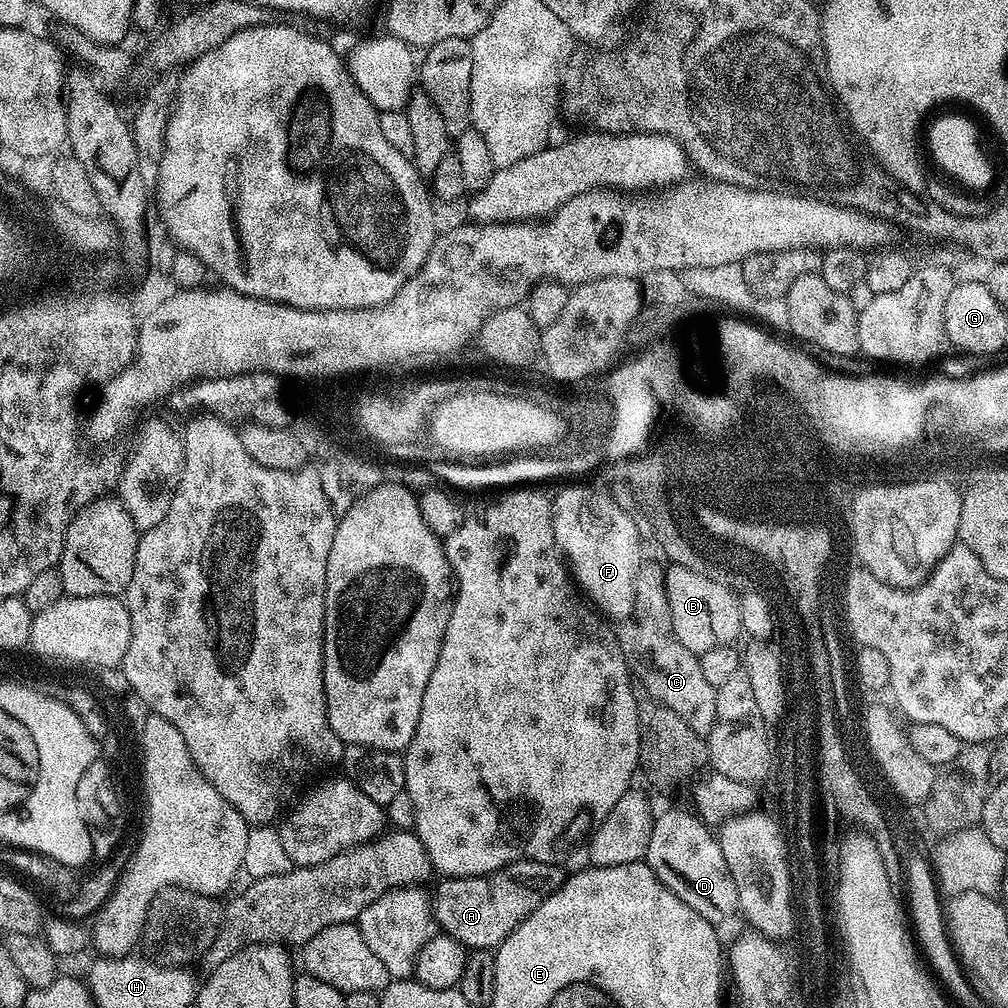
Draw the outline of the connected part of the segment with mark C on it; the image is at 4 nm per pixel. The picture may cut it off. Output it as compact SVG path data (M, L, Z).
M659 583L648 584L645 588L643 585L642 594L637 595L631 616L619 628L618 655L624 661L631 679L648 691L645 692L647 699L656 700L678 714L678 718L685 720L694 734L707 737L709 730L718 723L714 710L716 690L702 675L699 655L686 650L686 646L682 646L682 642L678 642L672 633L668 603Z

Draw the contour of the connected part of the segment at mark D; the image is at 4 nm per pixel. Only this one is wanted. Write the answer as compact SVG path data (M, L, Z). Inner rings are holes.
M664 812L661 816L659 813L653 819L644 860L665 886L675 896L682 898L686 906L690 906L690 910L702 914L702 918L720 922L723 916L737 911L736 887L722 858L720 841L713 829L699 816L688 812Z

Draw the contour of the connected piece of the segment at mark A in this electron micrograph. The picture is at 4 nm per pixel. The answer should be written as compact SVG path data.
M519 860L486 876L441 879L436 896L434 892L431 897L430 911L443 935L452 936L469 950L495 950L551 892L564 883L566 872L560 867L559 863Z

